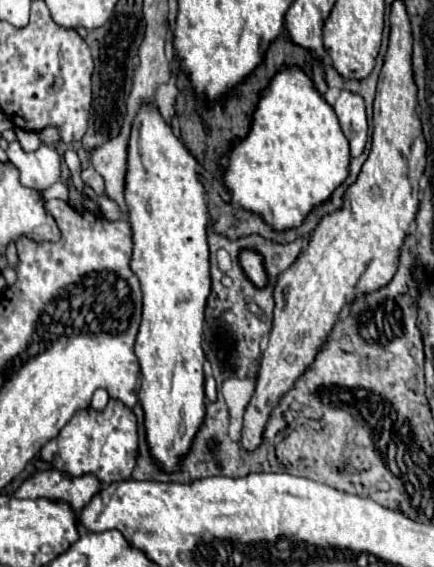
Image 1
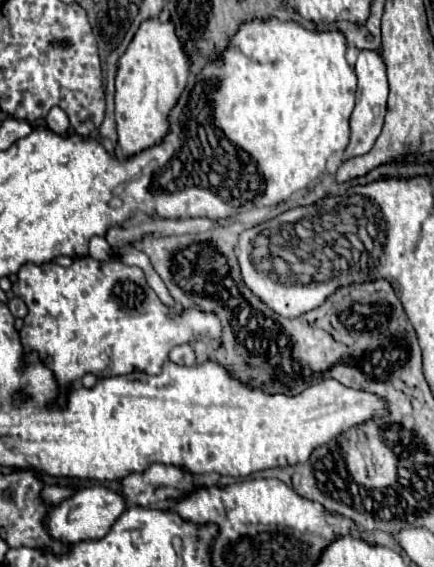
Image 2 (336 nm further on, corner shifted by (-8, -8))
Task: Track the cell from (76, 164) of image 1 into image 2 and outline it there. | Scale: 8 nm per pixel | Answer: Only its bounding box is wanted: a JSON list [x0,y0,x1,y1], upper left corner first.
[45,107,71,137]

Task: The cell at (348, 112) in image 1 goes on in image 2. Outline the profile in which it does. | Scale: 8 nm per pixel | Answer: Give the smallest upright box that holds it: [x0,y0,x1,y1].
[343,51,387,161]

